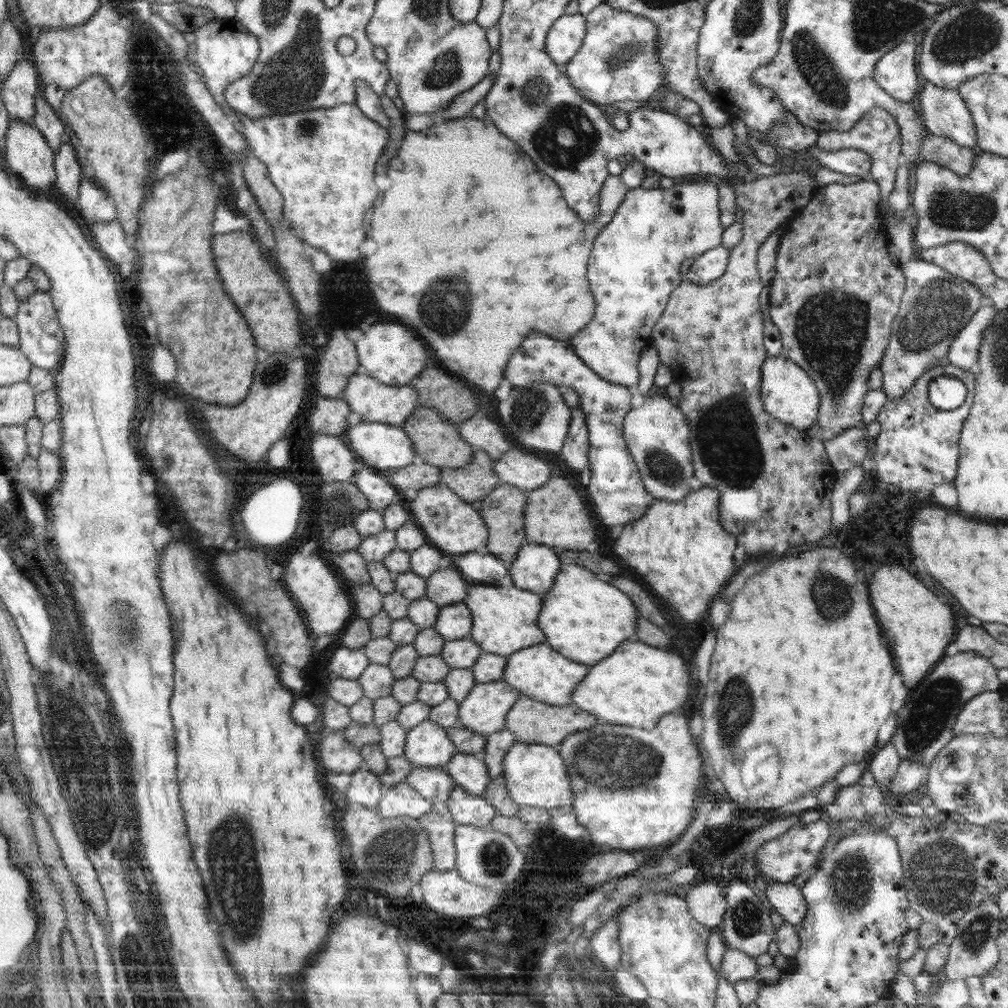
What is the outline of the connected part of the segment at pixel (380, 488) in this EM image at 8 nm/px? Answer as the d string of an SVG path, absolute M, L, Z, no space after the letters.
M364 466L358 474L354 474L354 484L366 496L369 508L382 512L387 506L399 503L402 496L386 477L376 476L370 466Z

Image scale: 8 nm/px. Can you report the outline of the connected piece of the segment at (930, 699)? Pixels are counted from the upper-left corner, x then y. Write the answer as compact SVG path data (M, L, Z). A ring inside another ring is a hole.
M974 652L946 655L935 664L921 684L910 692L904 706L896 711L896 731L890 741L896 747L901 760L923 764L924 782L927 780L932 760L954 737L952 728L956 724L961 708L981 692L994 692L1003 688L997 677L997 670L986 658Z

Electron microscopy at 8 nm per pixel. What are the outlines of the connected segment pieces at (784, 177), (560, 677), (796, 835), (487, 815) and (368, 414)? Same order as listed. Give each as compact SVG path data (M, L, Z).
M778 171L772 177L760 177L754 182L735 181L731 187L736 196L736 208L742 210L742 240L740 244L736 244L732 250L729 250L729 261L725 268L724 274L705 285L695 285L688 280L682 280L681 283L670 293L669 301L667 302L664 312L661 317L656 321L651 332L651 348L656 350L659 354L659 361L662 364L670 367L673 374L673 381L678 381L682 387L682 395L677 399L676 405L686 417L690 429L689 443L692 453L692 466L695 470L695 483L699 485L707 485L715 488L720 493L720 507L719 507L719 521L730 534L736 537L737 544L745 548L746 558L752 558L756 554L768 554L772 550L776 550L776 546L780 542L788 542L788 550L792 552L800 552L800 550L808 550L815 545L815 542L822 540L828 532L832 531L831 514L832 503L830 498L832 496L832 488L834 479L837 472L828 460L827 452L825 450L818 450L816 444L808 442L808 435L806 430L799 431L794 427L782 424L780 420L774 418L771 414L766 412L761 401L761 366L767 359L768 354L765 346L763 345L763 324L762 313L760 312L760 291L763 284L759 277L757 269L757 256L760 246L768 240L768 236L772 235L779 225L789 217L791 218L796 211L804 208L812 198L816 190L814 178L808 172L791 172L783 174Z
M547 643L535 644L528 648L522 648L508 657L505 664L504 680L512 688L519 690L522 696L539 700L551 705L564 706L571 702L572 691L588 672L589 665L567 660L566 657L554 651Z
M825 816L807 825L802 823L793 825L780 836L767 840L760 848L757 848L754 862L759 871L766 876L766 880L790 883L799 874L808 874L819 865L818 855L833 832L830 830L829 819Z
M455 786L445 801L456 824L489 826L495 817L495 808L482 796L468 794L461 786Z
M363 372L360 374L354 373L348 379L345 389L341 398L348 403L351 412L360 414L362 420L369 423L382 423L400 427L406 417L419 406L418 393L416 393L414 387L409 384L388 386Z

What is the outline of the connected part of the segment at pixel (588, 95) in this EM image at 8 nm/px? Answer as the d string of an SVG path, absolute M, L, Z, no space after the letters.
M600 3L594 10L585 15L586 34L579 51L566 63L566 74L571 85L584 99L601 107L610 106L613 102L638 101L646 102L652 99L652 94L662 88L665 70L659 63L659 48L657 47L657 26L648 18L641 18L616 10L608 4Z

